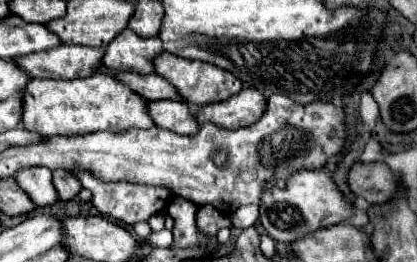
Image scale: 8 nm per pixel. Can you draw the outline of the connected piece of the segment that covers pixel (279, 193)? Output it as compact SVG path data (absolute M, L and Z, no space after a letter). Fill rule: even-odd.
M298 169L286 179L286 187L280 189L276 185L270 185L262 193L260 203L260 219L266 233L276 239L278 243L290 245L290 241L296 241L298 237L304 237L308 231L316 231L322 227L330 227L340 223L342 219L348 219L354 215L354 207L342 197L336 183L320 169Z

